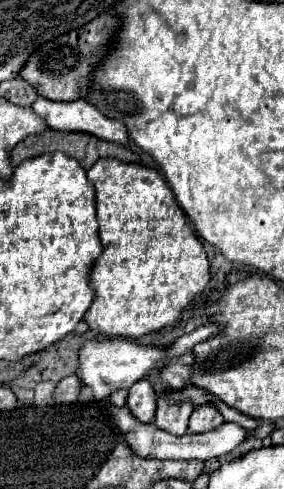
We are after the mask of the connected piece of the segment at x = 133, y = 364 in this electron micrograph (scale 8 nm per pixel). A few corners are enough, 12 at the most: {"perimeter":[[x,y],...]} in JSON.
{"perimeter":[[207,322],[169,346],[87,340],[81,382],[97,400],[131,388],[219,334]]}

